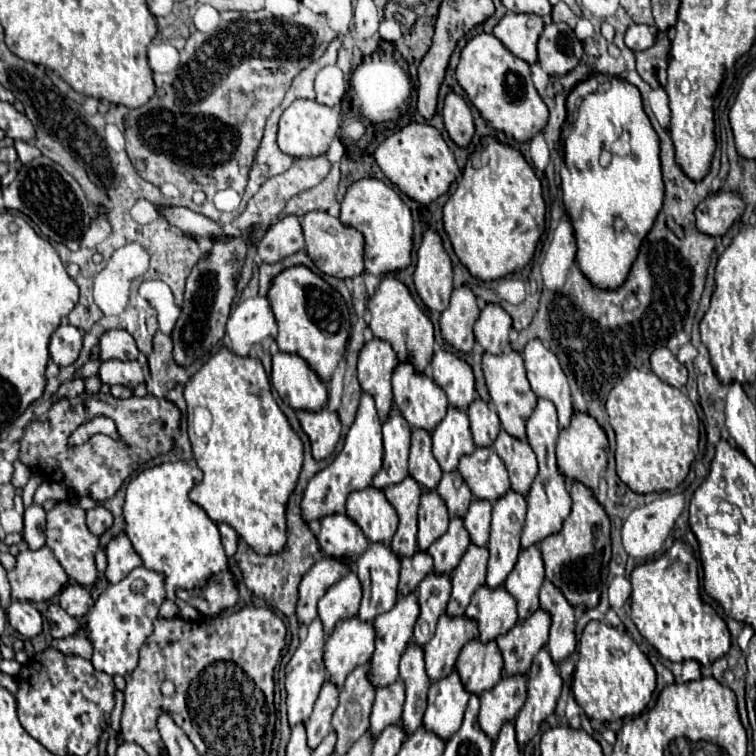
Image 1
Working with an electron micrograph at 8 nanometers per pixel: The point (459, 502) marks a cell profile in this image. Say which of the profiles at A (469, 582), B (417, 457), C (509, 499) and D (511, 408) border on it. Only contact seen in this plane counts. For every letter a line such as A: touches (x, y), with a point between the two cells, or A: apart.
A: apart
B: touches (439, 480)
C: apart
D: apart

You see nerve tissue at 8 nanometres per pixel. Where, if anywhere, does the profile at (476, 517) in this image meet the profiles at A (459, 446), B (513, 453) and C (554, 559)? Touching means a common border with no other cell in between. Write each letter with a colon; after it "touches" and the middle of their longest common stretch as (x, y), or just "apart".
A: apart
B: apart
C: apart

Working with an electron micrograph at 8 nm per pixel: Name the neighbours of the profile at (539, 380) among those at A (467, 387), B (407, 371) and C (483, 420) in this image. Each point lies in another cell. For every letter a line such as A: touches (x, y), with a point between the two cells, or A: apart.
A: apart
B: apart
C: apart

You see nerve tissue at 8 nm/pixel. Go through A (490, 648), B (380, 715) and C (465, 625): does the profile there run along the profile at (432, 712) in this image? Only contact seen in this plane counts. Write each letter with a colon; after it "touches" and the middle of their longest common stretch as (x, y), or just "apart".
A: touches (462, 680)
B: apart
C: touches (443, 675)

